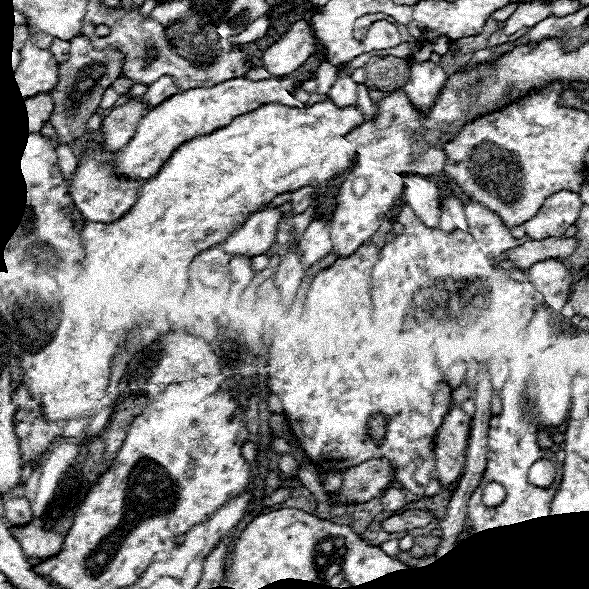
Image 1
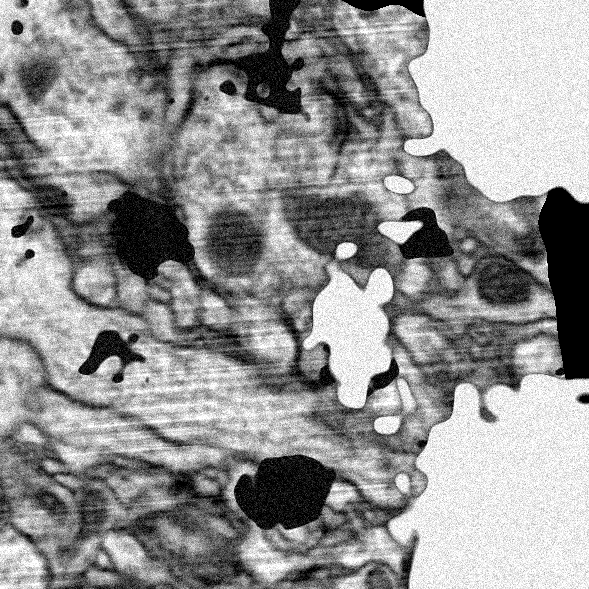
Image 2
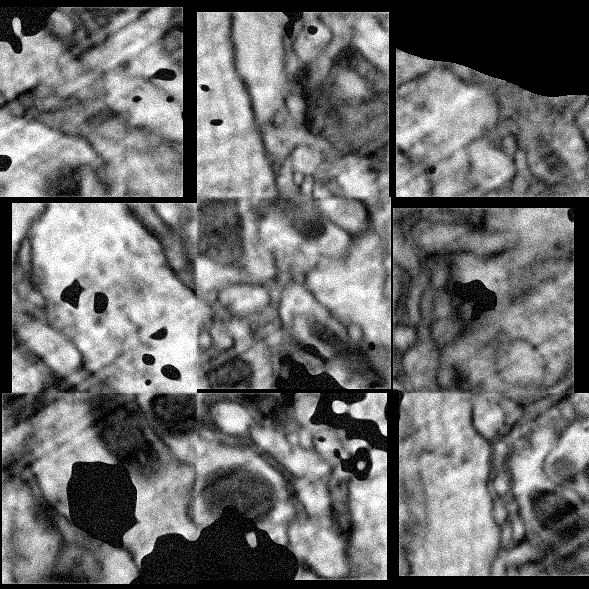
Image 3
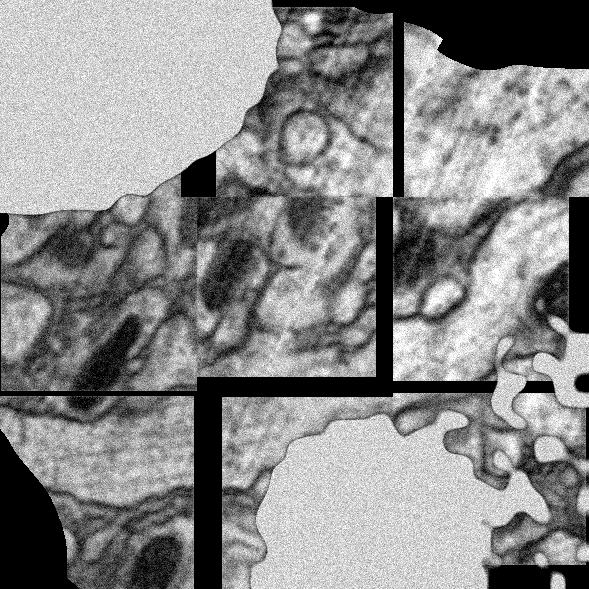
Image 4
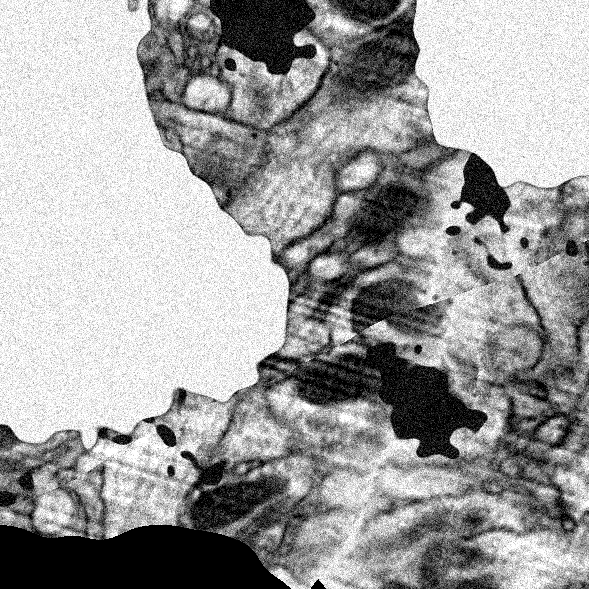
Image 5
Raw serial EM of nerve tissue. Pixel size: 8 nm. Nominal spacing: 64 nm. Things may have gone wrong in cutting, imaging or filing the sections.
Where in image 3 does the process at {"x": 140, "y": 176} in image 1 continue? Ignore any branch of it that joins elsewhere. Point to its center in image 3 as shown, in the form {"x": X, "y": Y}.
{"x": 257, "y": 33}

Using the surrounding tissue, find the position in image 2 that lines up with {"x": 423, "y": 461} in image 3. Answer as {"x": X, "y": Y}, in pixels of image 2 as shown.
{"x": 363, "y": 441}

